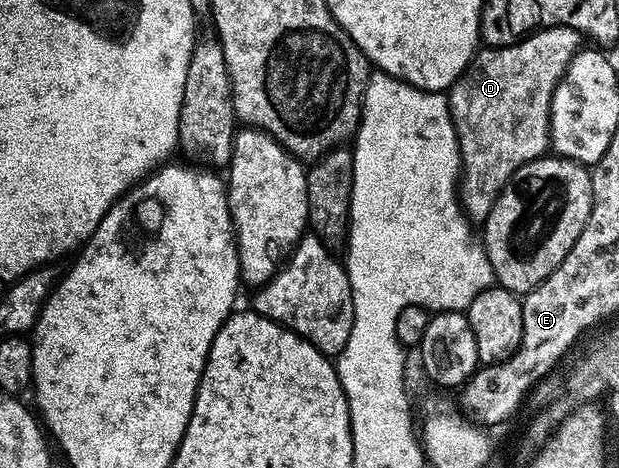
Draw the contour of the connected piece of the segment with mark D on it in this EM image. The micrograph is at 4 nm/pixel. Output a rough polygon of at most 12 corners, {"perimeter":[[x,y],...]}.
{"perimeter":[[580,31],[478,50],[447,92],[459,202],[484,224],[550,150]]}

